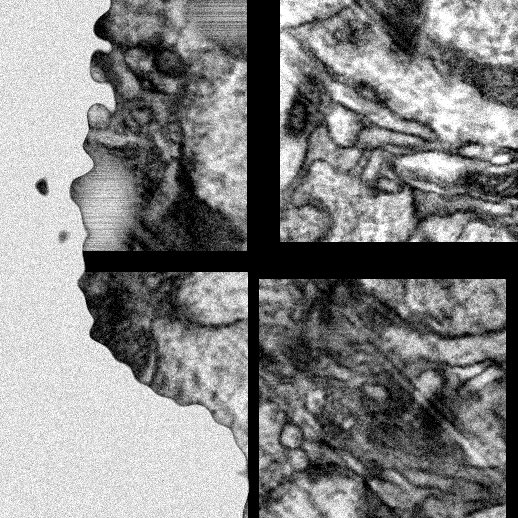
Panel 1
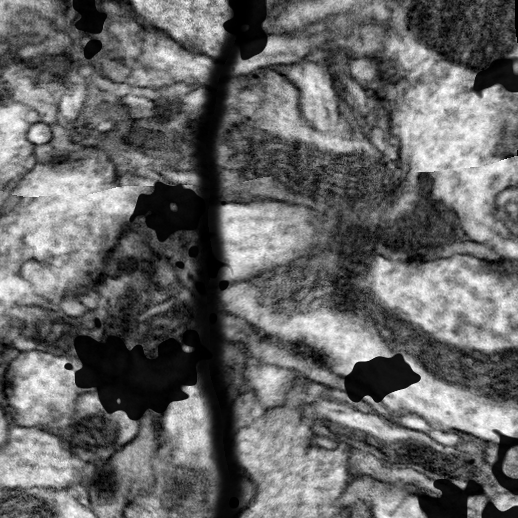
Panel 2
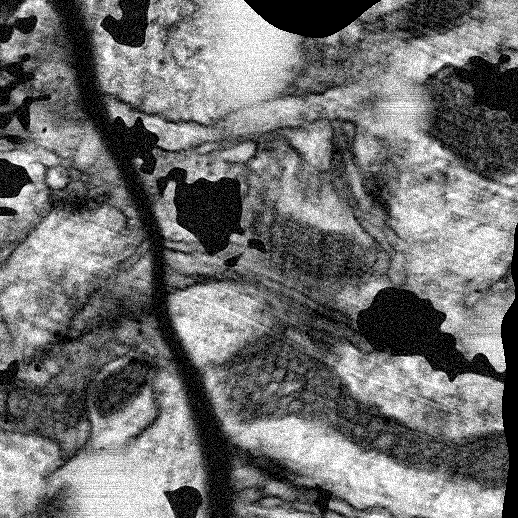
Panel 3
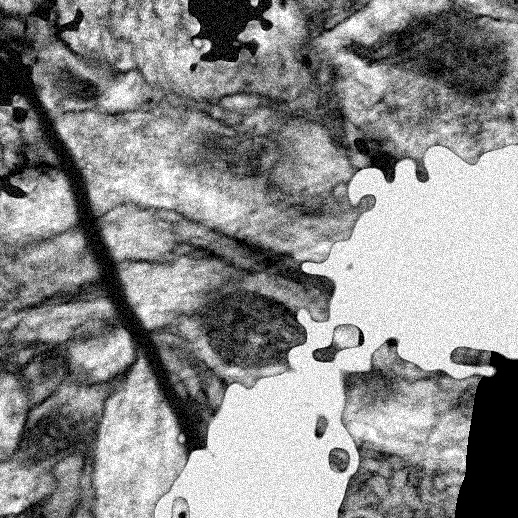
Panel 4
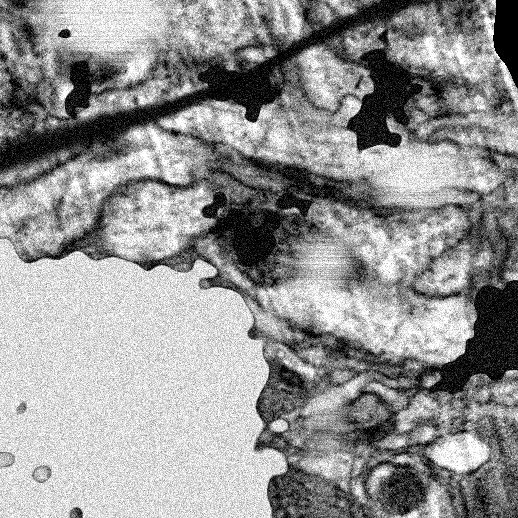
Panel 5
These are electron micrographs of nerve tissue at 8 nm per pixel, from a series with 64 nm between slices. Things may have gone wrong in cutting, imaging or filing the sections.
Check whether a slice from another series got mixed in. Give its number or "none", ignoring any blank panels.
none

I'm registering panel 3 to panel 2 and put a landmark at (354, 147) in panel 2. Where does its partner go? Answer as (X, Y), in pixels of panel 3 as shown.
(343, 226)

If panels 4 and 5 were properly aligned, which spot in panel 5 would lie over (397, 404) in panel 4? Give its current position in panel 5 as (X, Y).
(433, 320)

